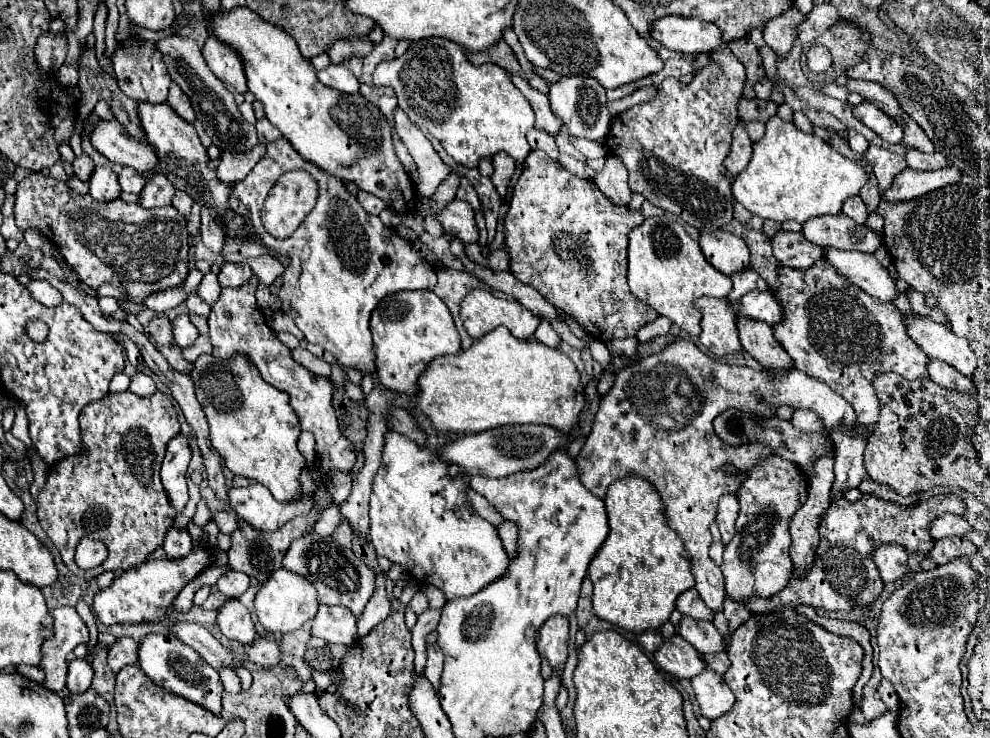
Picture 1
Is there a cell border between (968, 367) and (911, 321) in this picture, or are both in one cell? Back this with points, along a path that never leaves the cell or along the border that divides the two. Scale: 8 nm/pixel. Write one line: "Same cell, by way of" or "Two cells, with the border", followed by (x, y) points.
Same cell, by way of (944, 339)

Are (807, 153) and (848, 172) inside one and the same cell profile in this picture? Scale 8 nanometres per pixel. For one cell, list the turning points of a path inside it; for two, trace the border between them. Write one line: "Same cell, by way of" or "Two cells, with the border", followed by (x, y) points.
Same cell, by way of (827, 165)

